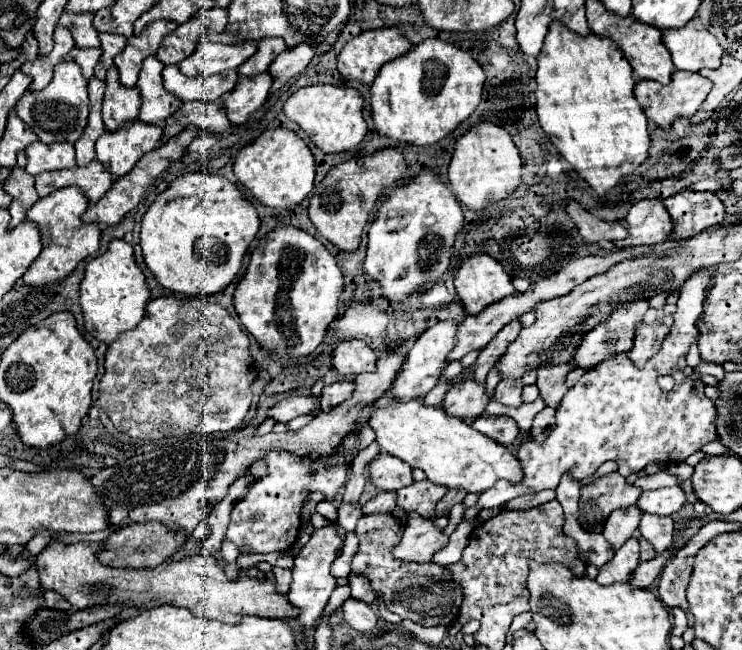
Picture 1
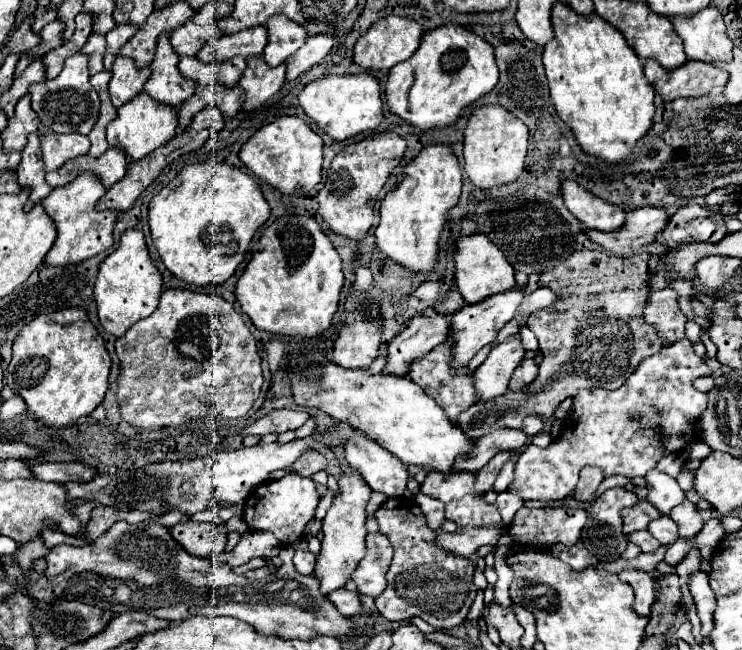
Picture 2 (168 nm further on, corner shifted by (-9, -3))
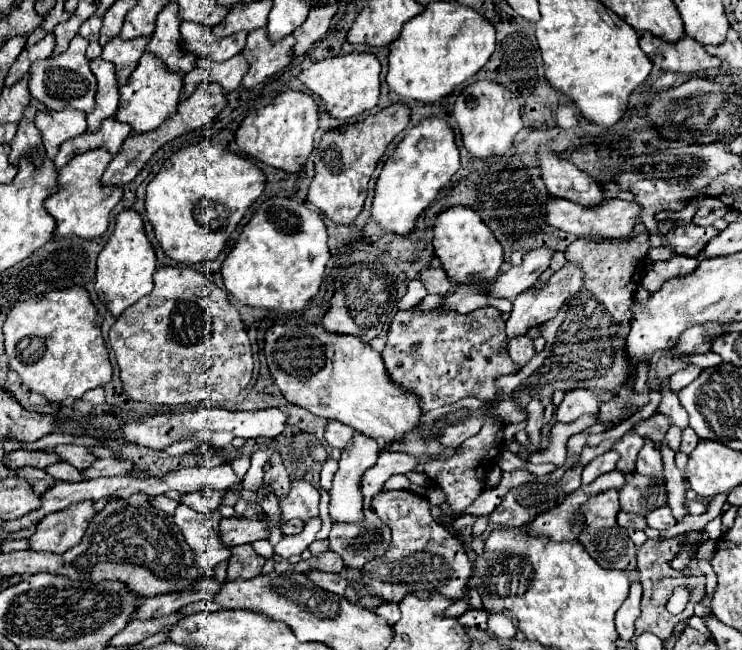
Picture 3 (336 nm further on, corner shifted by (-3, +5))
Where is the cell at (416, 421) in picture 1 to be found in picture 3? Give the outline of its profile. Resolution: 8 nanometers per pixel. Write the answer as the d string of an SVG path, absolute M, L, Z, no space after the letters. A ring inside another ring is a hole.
M284 323L284 325L274 325L266 331L264 353L272 379L288 403L300 405L318 417L340 421L386 445L400 443L406 437L406 433L420 427L420 417L424 413L420 397L410 391L404 391L404 387L398 387L388 375L382 355L376 353L370 345L364 345L356 337L332 335L324 327L310 323L304 325Z

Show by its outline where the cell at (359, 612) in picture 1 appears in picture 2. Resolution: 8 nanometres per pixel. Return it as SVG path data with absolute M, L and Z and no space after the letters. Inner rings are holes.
M342 587L342 591L330 591L328 599L338 607L338 611L342 615L354 617L360 611L360 599L358 599L356 591L348 591Z

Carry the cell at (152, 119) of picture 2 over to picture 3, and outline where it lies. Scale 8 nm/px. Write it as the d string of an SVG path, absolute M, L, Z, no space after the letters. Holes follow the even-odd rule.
M144 55L136 67L136 71L130 75L128 83L120 87L120 105L114 115L114 119L124 121L132 127L132 133L148 133L158 129L162 123L166 123L172 113L176 113L178 101L182 91L182 77L180 75L168 75L152 55Z

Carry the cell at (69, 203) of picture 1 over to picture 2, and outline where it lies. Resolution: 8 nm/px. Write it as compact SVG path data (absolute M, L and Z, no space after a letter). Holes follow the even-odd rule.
M78 175L74 183L68 183L66 187L58 187L58 191L52 191L44 201L46 213L52 217L58 229L58 237L48 251L44 263L46 265L68 265L68 263L80 263L92 255L98 255L112 247L112 229L116 223L116 211L96 211L98 199L106 193L106 187L94 179L94 175Z

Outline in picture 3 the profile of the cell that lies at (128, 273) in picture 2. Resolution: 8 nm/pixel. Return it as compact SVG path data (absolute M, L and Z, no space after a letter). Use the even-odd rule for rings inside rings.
M132 209L118 213L114 233L110 235L108 243L98 255L98 269L96 269L96 291L102 291L106 297L108 311L118 317L124 309L146 297L152 289L152 275L156 271L156 255L154 249L144 233L144 223L140 215Z

